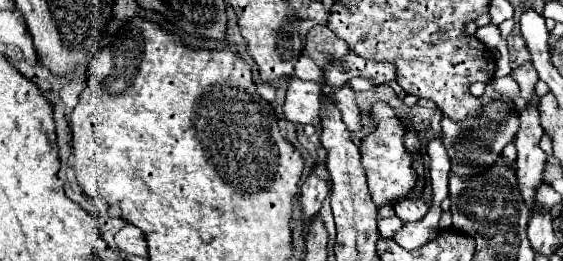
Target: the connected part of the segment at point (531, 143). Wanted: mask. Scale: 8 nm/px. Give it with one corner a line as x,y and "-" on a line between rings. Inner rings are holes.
527,102
527,106
519,112
519,132
517,132
517,178
519,178
519,190
529,206
533,210
535,202
535,190
543,182
543,168
547,154
539,148
539,140
543,136
539,114
537,114
539,102

